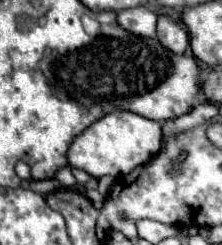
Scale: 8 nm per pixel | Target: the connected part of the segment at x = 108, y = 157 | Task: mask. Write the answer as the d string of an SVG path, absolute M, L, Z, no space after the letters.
M113 111L95 123L91 123L83 133L79 133L67 151L69 167L83 169L93 177L119 177L129 175L135 167L145 165L161 149L161 123L141 117L131 111Z

